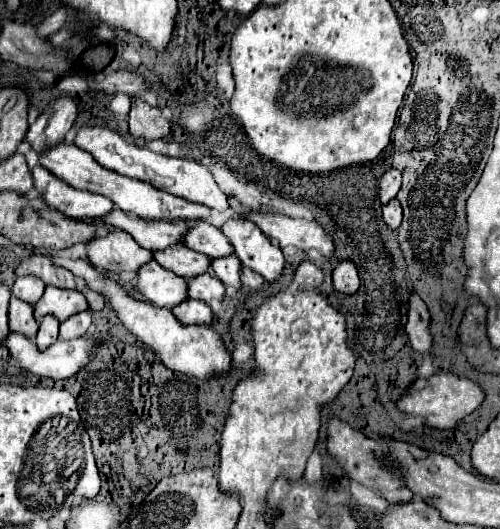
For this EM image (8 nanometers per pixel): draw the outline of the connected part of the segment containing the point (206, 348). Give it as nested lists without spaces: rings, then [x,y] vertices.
[[[53,257],[53,261],[57,265],[69,269],[71,273],[83,277],[91,285],[91,289],[97,289],[99,293],[103,293],[113,303],[113,309],[121,319],[121,323],[135,337],[139,337],[143,343],[147,343],[161,357],[165,367],[185,373],[185,375],[195,375],[197,379],[209,379],[215,373],[225,373],[231,369],[231,355],[223,347],[219,333],[213,331],[209,325],[181,325],[169,309],[155,309],[151,303],[137,301],[135,297],[131,297],[113,279],[99,279],[95,267],[91,267],[87,261],[81,261],[81,259],[69,261],[69,259],[61,259],[61,257]]]

